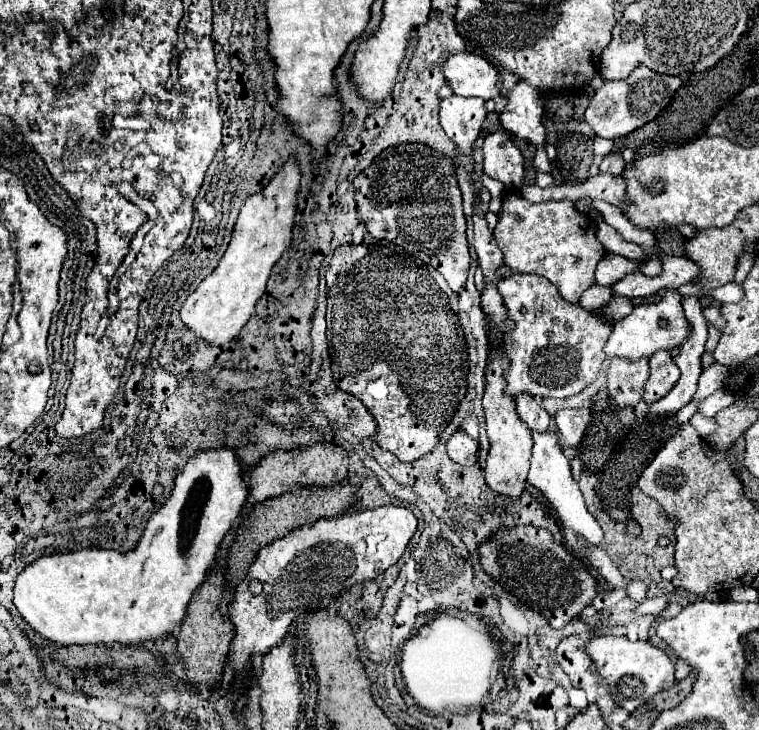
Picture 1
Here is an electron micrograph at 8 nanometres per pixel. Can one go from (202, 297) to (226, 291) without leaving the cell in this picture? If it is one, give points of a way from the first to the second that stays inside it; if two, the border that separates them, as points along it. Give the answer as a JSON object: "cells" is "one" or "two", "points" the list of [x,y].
{"cells":"one","points":[[222,309]]}

